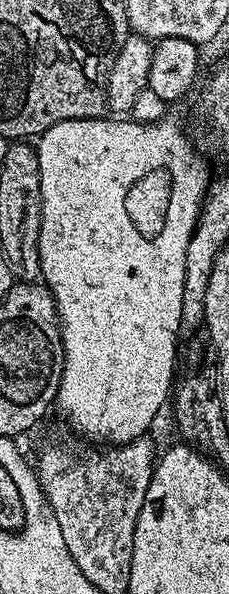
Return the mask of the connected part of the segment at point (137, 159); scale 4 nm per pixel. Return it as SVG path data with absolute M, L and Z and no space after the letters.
M103 116L100 118L85 118L84 120L64 120L52 124L52 128L45 130L37 139L36 149L38 152L38 163L40 164L40 200L42 201L42 215L40 216L40 240L38 247L40 248L40 275L41 281L50 289L54 297L54 303L58 309L58 324L62 331L62 343L64 344L64 372L60 376L60 388L56 399L57 409L62 409L62 414L66 418L70 418L70 426L78 434L83 434L83 439L89 440L94 444L121 444L130 442L134 438L143 437L147 433L146 430L154 422L154 417L158 414L158 409L162 405L167 405L168 399L172 394L172 387L176 382L176 363L180 358L180 342L178 346L178 334L182 330L181 301L184 293L185 282L185 253L188 252L188 244L191 236L193 236L194 227L198 223L199 209L206 200L206 195L212 185L212 177L210 178L210 170L206 167L204 159L200 158L192 143L186 139L186 134L171 120L163 120L161 122L135 122L133 120L119 120L114 116Z

